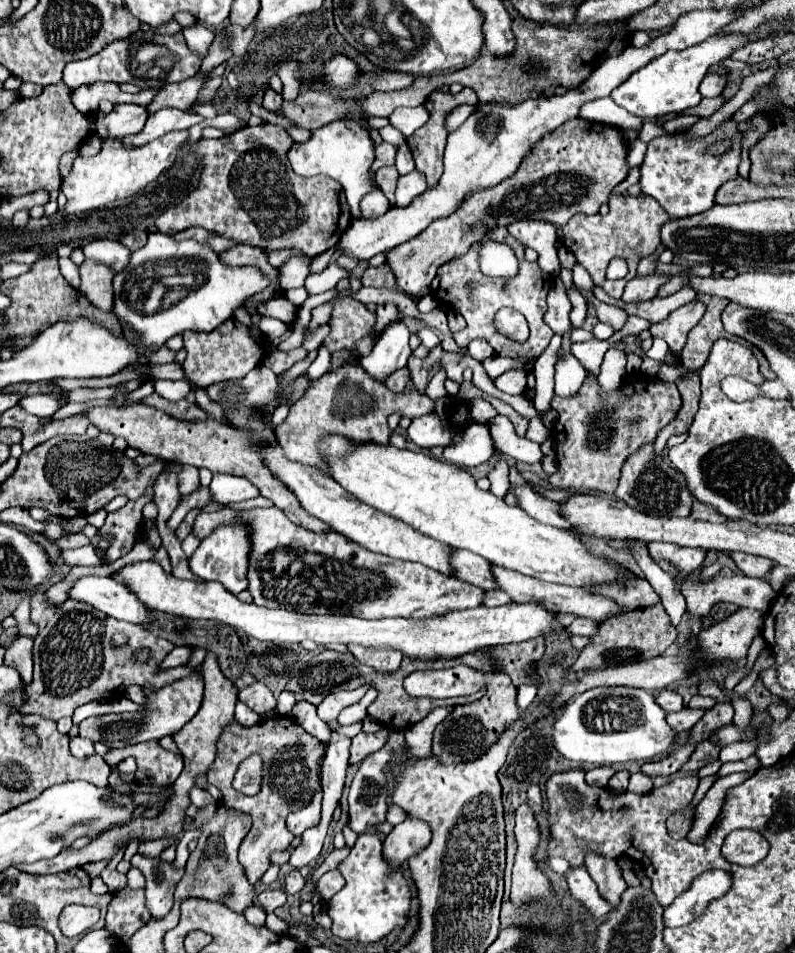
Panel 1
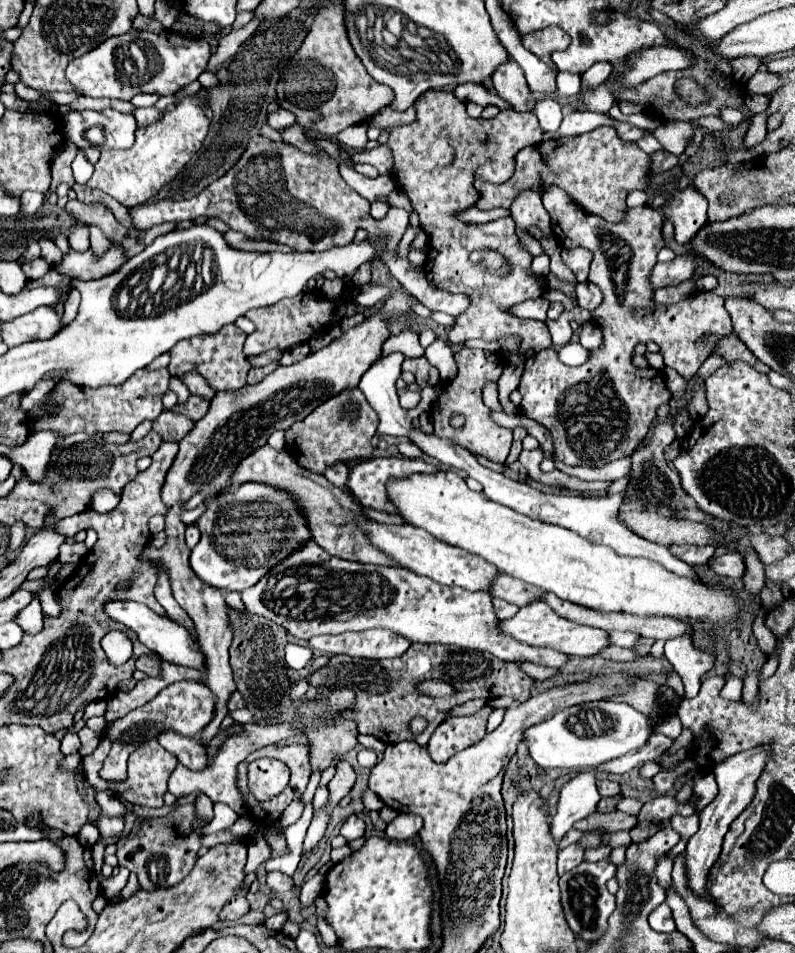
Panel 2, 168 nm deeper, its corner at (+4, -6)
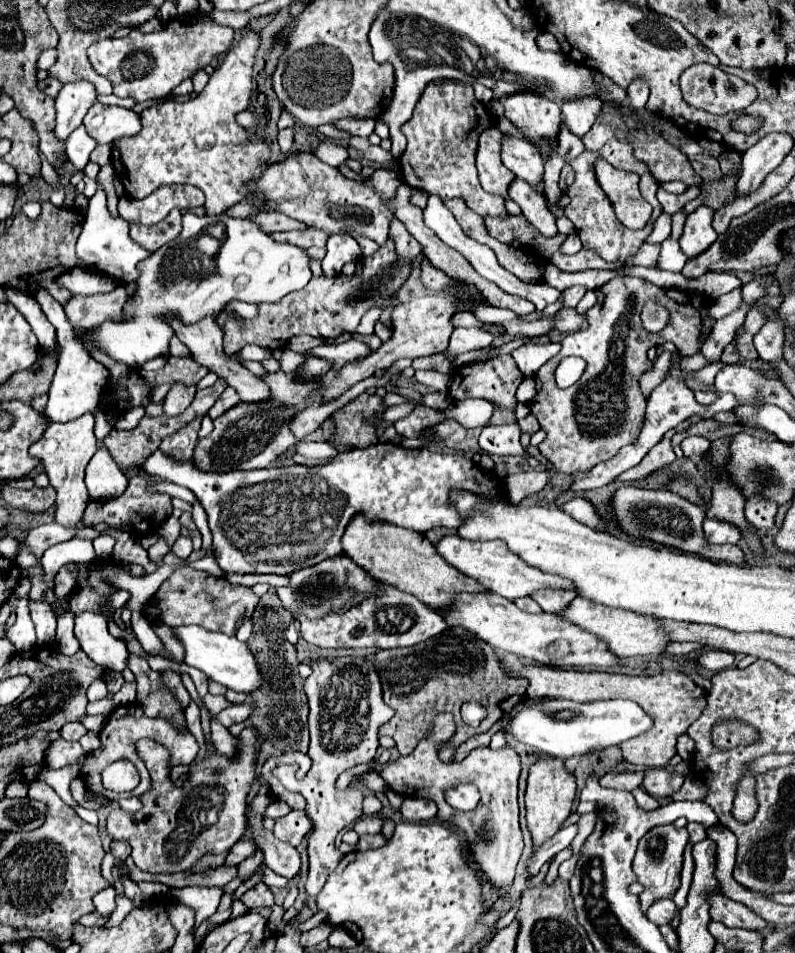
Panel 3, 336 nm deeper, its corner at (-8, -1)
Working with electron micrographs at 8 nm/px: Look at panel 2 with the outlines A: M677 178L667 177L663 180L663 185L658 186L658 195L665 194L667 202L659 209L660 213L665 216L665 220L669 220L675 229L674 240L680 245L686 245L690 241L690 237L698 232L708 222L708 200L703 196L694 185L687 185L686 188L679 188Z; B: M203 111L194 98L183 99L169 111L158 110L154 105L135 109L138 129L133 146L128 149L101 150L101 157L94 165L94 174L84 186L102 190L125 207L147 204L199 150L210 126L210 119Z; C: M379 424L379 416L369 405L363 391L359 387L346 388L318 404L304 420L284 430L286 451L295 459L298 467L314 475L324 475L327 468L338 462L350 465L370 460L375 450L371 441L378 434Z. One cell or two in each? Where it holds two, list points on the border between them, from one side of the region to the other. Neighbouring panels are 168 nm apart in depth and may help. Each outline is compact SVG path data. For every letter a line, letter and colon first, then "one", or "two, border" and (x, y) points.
A: one
B: two, border (165, 111), (153, 123), (138, 127)
C: one

